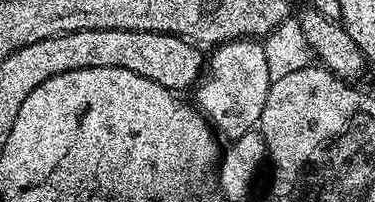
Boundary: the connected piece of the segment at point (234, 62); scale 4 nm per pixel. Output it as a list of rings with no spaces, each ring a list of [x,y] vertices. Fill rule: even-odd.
[[[257,39],[234,40],[230,44],[220,44],[209,53],[208,63],[204,68],[204,75],[196,85],[198,100],[196,107],[210,122],[211,128],[219,137],[227,136],[227,141],[232,142],[240,138],[245,132],[251,131],[261,121],[264,102],[268,98],[271,78],[268,72],[268,63],[263,45]]]

